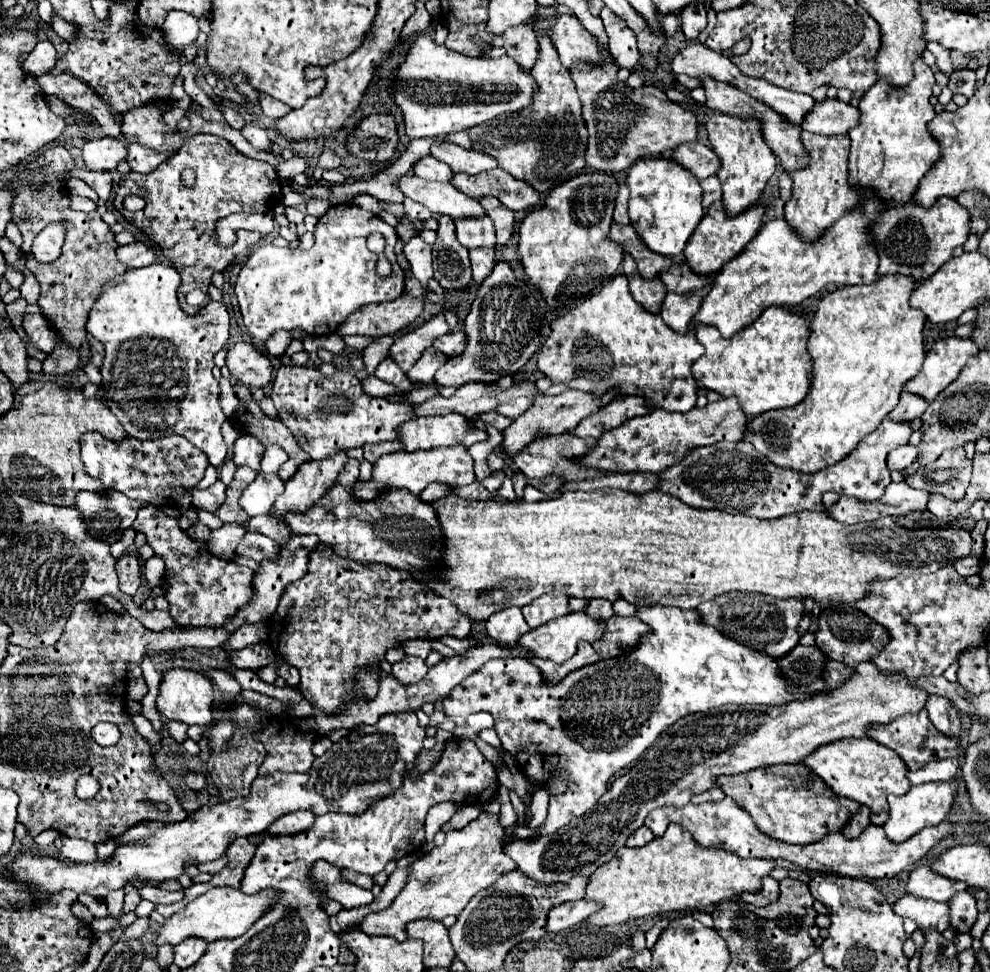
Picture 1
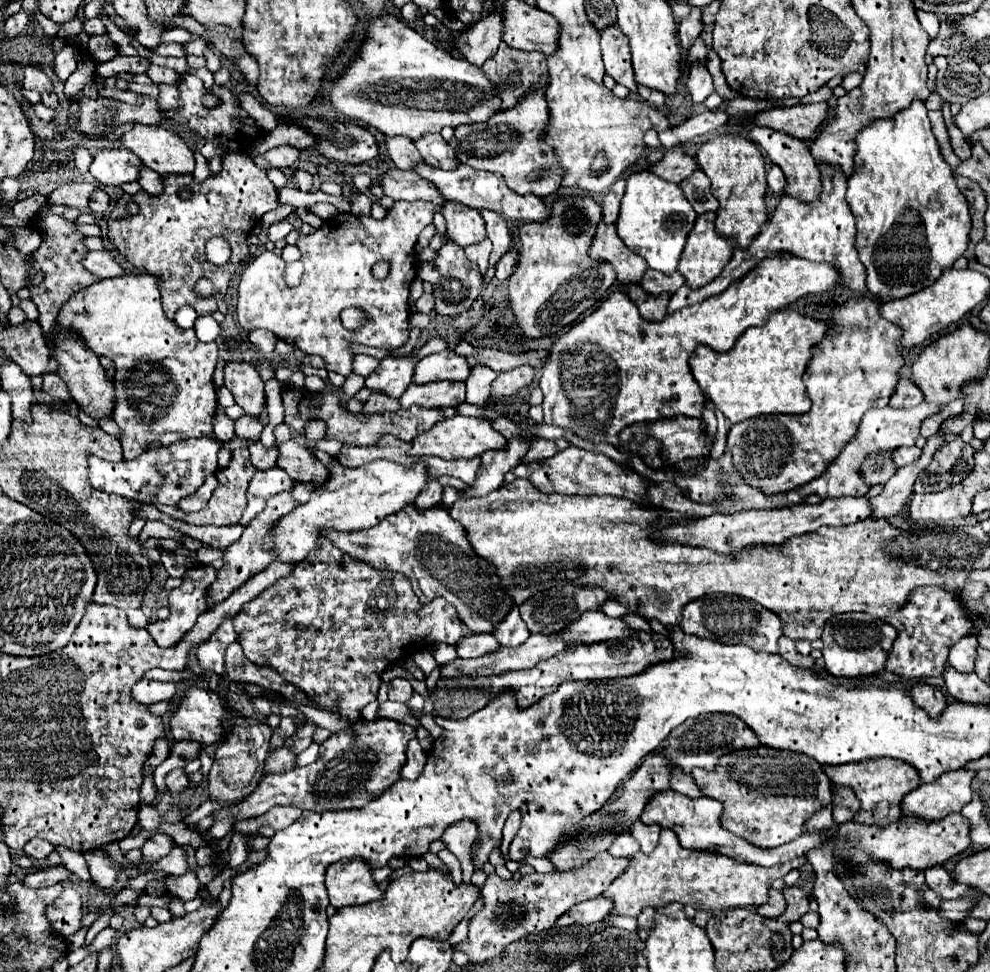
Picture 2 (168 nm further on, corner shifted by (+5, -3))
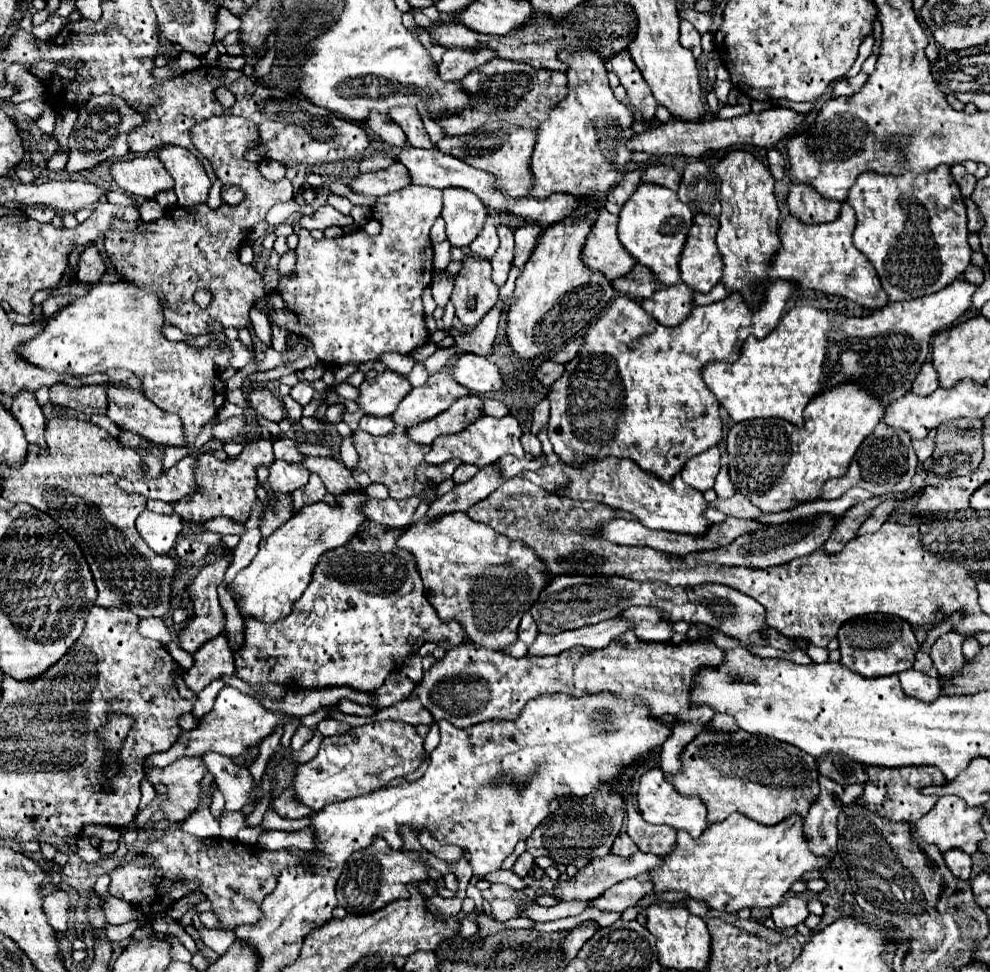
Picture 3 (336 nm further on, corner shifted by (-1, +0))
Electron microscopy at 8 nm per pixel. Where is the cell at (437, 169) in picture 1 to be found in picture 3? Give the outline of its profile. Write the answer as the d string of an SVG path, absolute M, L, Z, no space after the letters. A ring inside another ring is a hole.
M368 116L366 124L384 140L388 142L390 146L396 146L396 148L402 148L408 140L406 140L406 134L404 130L400 128L400 124L396 124L390 116Z

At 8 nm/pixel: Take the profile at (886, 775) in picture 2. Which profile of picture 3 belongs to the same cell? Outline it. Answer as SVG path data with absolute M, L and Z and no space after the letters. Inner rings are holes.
M866 766L864 772L868 774L868 780L864 784L864 794L858 800L862 806L868 810L876 812L882 818L888 818L892 822L916 822L920 816L924 816L936 800L922 796L920 790L924 786L934 786L934 784L944 784L944 776L940 770L934 766L900 766L900 768L876 768L876 766Z

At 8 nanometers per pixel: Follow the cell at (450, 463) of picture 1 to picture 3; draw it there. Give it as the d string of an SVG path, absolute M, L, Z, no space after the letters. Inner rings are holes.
M356 488L338 494L334 504L328 502L308 504L300 508L300 512L294 512L292 518L284 522L278 530L274 530L268 538L264 538L250 566L244 568L232 584L234 592L238 592L242 598L242 616L244 618L256 616L264 622L288 616L292 604L302 596L302 592L310 584L312 572L320 556L352 540L358 534L360 526L368 520L368 516L362 512L368 498L370 496L366 488Z

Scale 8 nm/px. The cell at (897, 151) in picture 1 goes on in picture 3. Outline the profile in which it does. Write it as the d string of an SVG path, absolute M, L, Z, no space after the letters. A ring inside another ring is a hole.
M940 164L938 168L926 174L904 172L898 176L884 176L876 172L864 172L850 188L848 202L856 210L858 218L854 230L854 246L874 264L890 302L934 294L946 288L958 276L962 276L962 272L970 264L972 248L968 246L966 202L960 194L956 180L950 174L948 164Z

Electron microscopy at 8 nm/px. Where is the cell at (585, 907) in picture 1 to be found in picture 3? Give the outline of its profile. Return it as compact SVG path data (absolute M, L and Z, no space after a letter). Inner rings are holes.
M640 874L628 880L622 880L620 884L614 884L604 892L602 896L590 900L590 906L602 910L602 912L622 912L628 906L634 906L640 898L652 892L652 882L648 876Z

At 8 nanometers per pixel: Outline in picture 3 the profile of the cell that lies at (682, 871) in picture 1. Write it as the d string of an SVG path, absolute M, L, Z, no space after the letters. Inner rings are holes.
M732 814L720 824L710 824L710 828L700 838L688 836L688 832L678 830L676 846L670 854L662 856L662 864L648 872L654 890L652 892L684 892L690 898L702 900L710 910L718 912L738 912L742 908L772 908L778 906L786 892L790 890L790 884L802 876L802 872L808 870L820 870L828 864L828 858L814 856L804 840L802 834L802 818L790 816L782 820L782 824L776 826L764 826L754 820L748 820L746 816Z

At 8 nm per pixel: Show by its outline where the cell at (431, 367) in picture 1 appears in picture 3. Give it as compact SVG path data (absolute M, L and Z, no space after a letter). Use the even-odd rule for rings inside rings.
M462 354L450 368L450 376L474 394L486 394L504 388L504 378L494 364L494 358Z

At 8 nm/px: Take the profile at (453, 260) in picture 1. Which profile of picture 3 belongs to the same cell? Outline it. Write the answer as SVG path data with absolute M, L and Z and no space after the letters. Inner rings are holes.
M466 256L462 270L454 276L450 302L464 326L476 326L484 314L498 302L498 286L490 280L490 262Z

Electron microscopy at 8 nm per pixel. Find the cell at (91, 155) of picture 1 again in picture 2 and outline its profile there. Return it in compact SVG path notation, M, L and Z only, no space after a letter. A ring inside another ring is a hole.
M100 149L94 155L90 165L90 173L102 185L122 187L124 183L138 181L138 171L142 163L140 159L126 149Z

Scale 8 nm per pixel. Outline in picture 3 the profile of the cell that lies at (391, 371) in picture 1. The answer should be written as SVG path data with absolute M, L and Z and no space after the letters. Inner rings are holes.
M362 416L362 420L360 420L360 430L364 430L364 432L370 432L370 434L374 434L374 436L384 436L384 434L388 434L388 432L392 432L394 430L394 420L388 416L384 416L384 418L378 418L378 416Z

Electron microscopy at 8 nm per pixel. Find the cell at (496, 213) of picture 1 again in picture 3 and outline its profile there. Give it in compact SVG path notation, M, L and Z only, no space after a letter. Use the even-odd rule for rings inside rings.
M498 226L498 236L500 236L500 248L496 250L496 256L490 260L492 282L498 286L504 286L514 258L514 234L508 226Z

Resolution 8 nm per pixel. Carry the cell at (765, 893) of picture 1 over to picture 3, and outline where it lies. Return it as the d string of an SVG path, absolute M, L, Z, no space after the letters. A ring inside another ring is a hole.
M796 894L788 896L782 904L772 908L772 920L774 920L776 928L786 928L786 926L802 924L808 914L810 912L806 908L806 900L796 896Z

